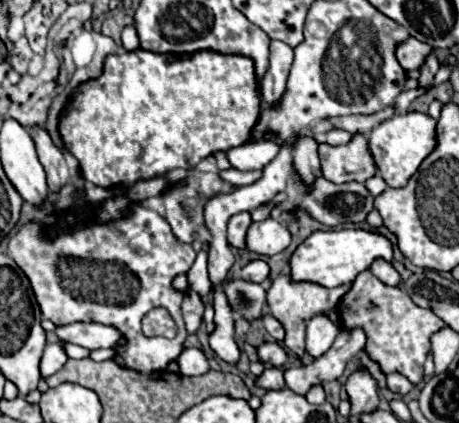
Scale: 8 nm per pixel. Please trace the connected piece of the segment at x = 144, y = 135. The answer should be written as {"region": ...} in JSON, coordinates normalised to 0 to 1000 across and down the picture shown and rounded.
{"region":[[[301,113],[231,132],[222,175],[205,189],[170,199],[157,213],[148,251],[131,274],[126,312],[139,350],[170,378],[174,416],[183,426],[222,444],[253,444],[357,416],[379,397],[414,402],[466,359],[492,359],[527,345],[540,336],[562,270],[566,217],[545,137],[453,118],[366,132]]]}

